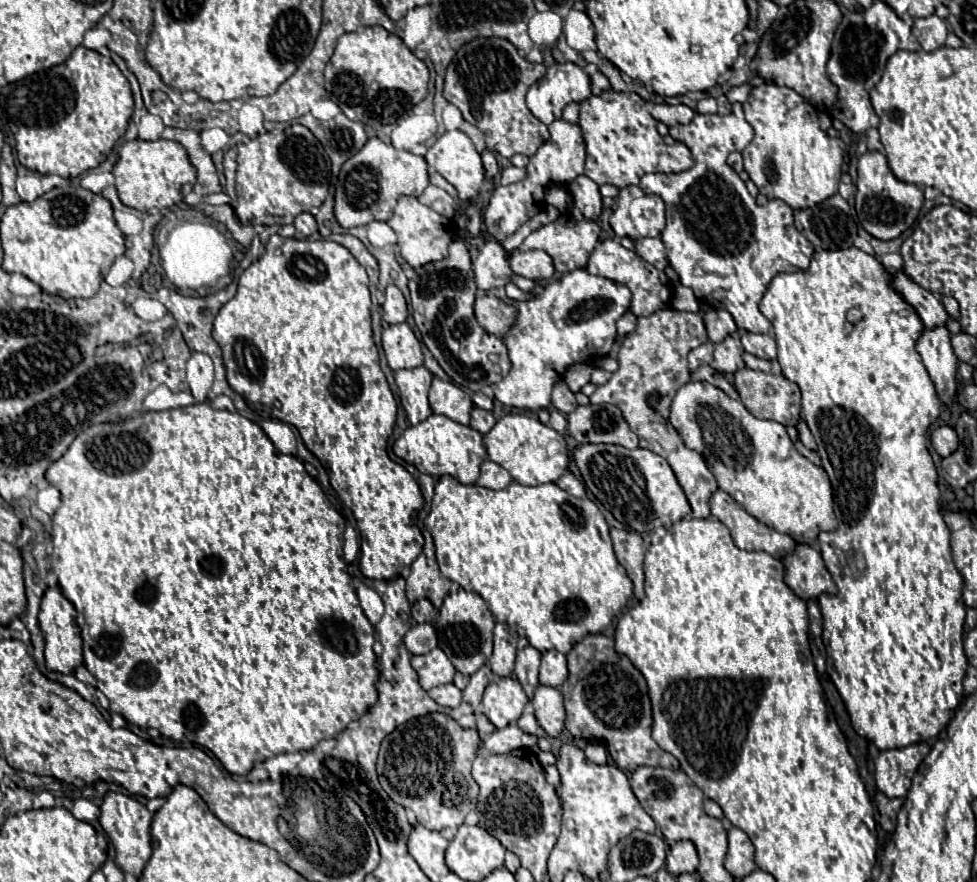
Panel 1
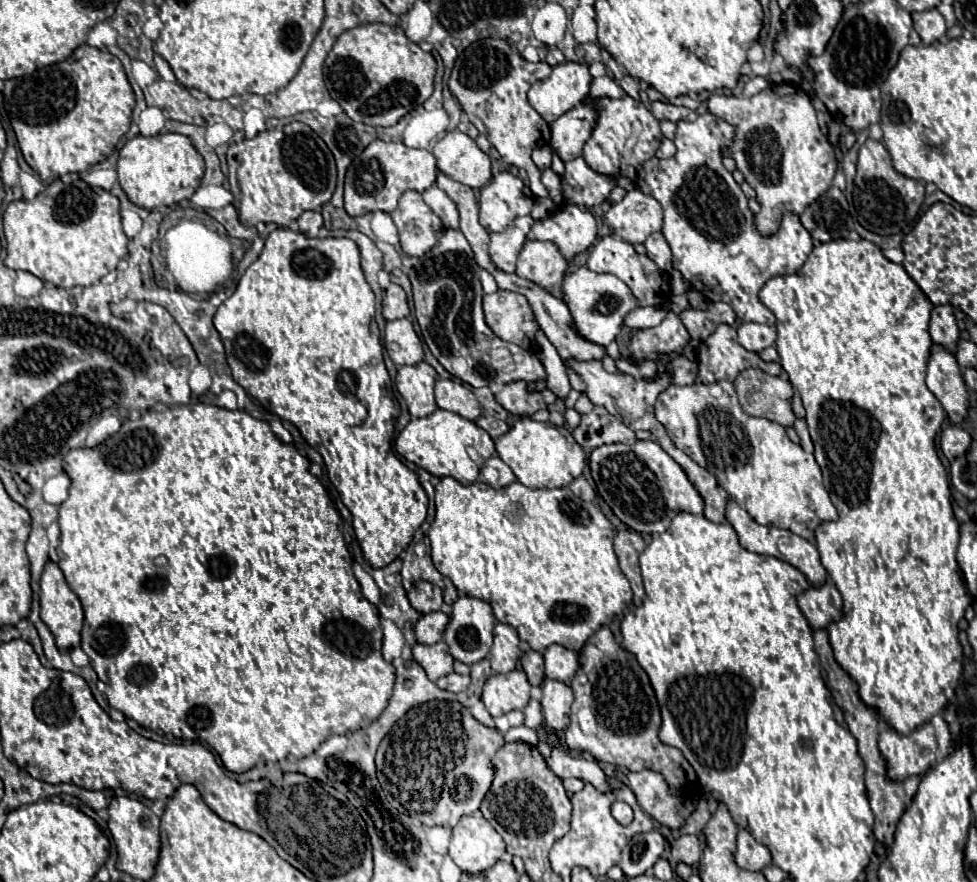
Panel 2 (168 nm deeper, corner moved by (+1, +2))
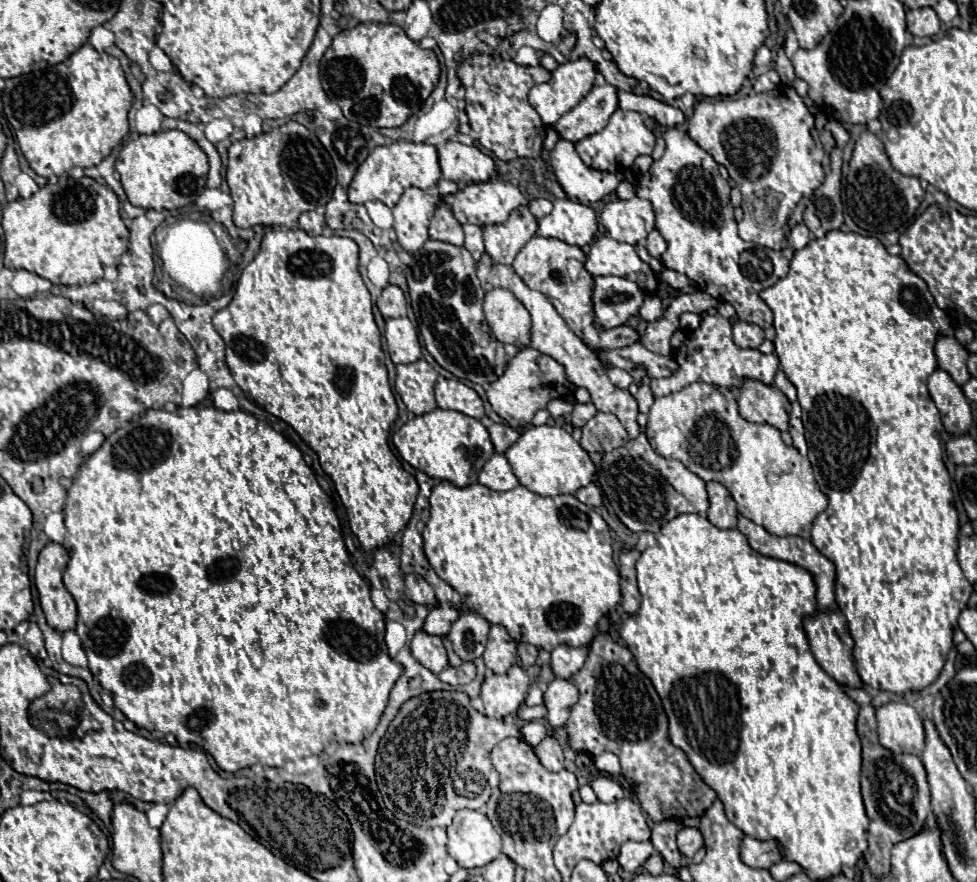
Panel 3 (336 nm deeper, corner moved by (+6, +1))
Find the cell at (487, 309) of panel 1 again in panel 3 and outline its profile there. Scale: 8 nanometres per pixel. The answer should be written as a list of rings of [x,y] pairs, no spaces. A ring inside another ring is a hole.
[[[494,288],[486,292],[484,316],[496,340],[504,344],[514,344],[520,350],[530,346],[532,322],[530,322],[528,310],[506,288]]]

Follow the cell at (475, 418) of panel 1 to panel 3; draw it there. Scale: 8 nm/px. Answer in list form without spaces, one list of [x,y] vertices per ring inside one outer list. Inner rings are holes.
[[[490,424],[490,426],[488,426],[488,432],[490,432],[492,444],[494,444],[494,448],[496,448],[498,454],[504,454],[506,448],[508,448],[510,444],[514,444],[514,442],[518,440],[518,436],[520,436],[516,430],[512,430],[512,428],[506,426],[506,424]]]

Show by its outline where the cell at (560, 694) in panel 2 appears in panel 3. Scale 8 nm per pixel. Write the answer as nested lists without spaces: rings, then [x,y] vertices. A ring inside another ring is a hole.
[[[554,678],[544,692],[544,706],[548,708],[548,714],[546,714],[548,724],[552,728],[564,726],[570,716],[570,708],[572,704],[576,704],[576,700],[578,700],[576,686],[570,680]]]

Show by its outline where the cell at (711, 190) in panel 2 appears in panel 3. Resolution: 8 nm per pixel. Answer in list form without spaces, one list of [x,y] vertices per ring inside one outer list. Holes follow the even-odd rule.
[[[668,128],[664,132],[666,154],[656,160],[650,170],[638,180],[636,194],[646,198],[654,206],[656,230],[668,244],[668,250],[660,256],[666,268],[672,268],[688,276],[698,290],[708,292],[718,302],[728,302],[736,308],[738,320],[760,324],[764,330],[772,326],[772,310],[760,300],[760,290],[776,284],[788,274],[790,260],[796,250],[810,242],[810,232],[804,224],[796,224],[790,230],[788,246],[784,250],[768,250],[772,262],[772,274],[764,280],[750,280],[740,272],[740,254],[754,248],[740,240],[734,206],[730,202],[730,186],[720,176],[716,160],[704,152],[688,132],[678,128]]]

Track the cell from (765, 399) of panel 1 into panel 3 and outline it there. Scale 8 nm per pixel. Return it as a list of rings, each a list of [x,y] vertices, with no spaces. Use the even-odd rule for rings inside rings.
[[[746,378],[738,390],[738,410],[740,410],[740,416],[748,422],[764,422],[764,424],[776,426],[778,430],[788,430],[788,408],[790,408],[788,398],[774,384],[768,386],[758,380]]]

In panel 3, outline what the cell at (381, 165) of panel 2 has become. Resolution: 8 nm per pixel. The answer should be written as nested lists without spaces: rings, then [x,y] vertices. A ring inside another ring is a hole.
[[[394,142],[390,146],[376,146],[368,154],[368,158],[358,166],[348,188],[348,200],[352,204],[366,204],[370,200],[378,200],[392,208],[406,188],[416,186],[420,190],[428,190],[438,182],[438,178],[440,166],[434,146],[414,142]]]

